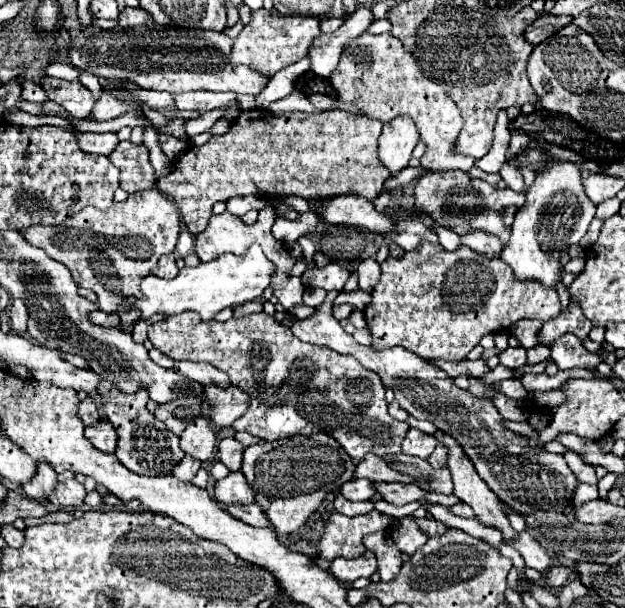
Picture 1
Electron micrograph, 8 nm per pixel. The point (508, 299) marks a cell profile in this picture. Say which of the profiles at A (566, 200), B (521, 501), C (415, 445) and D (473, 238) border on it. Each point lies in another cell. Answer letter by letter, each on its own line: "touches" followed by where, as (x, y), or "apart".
A: touches (523, 279)
B: touches (406, 349)
C: apart
D: touches (479, 253)

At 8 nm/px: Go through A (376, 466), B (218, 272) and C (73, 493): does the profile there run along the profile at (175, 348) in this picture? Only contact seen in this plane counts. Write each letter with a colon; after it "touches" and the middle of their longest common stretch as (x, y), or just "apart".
A: touches (378, 456)
B: touches (192, 311)
C: apart

